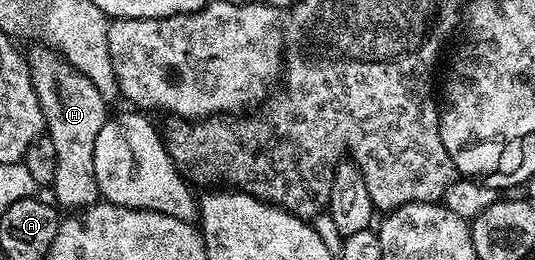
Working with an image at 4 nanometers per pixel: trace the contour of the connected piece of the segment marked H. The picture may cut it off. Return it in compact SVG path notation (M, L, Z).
M39 47L26 59L33 90L40 100L44 128L56 149L56 180L52 193L62 205L83 210L95 205L101 197L96 184L95 144L108 117L105 95L57 51Z

